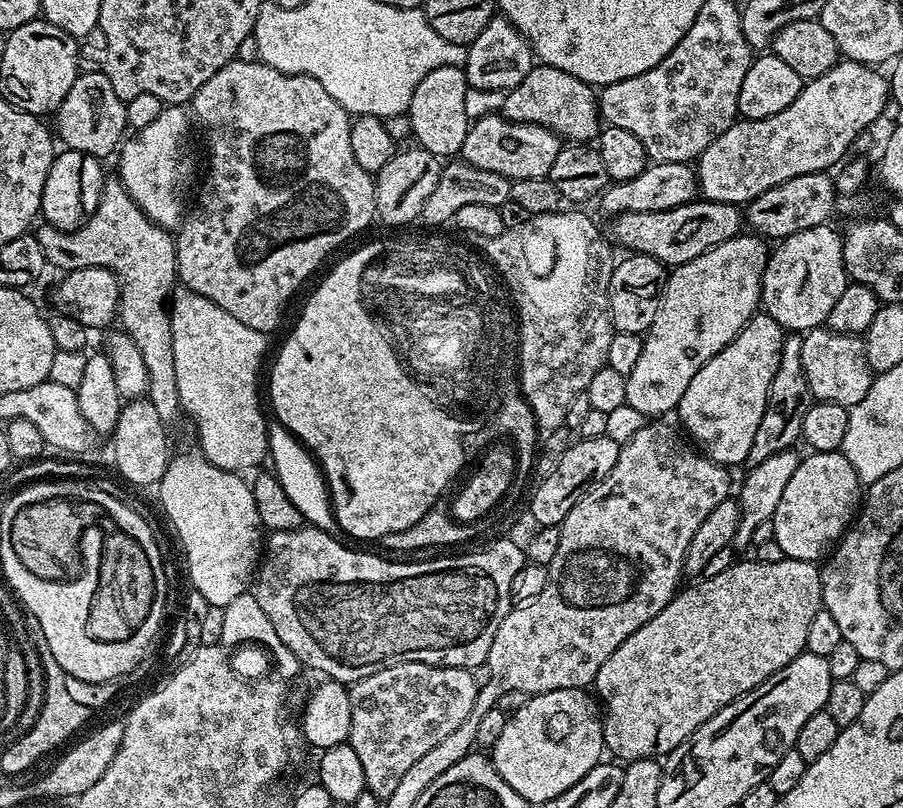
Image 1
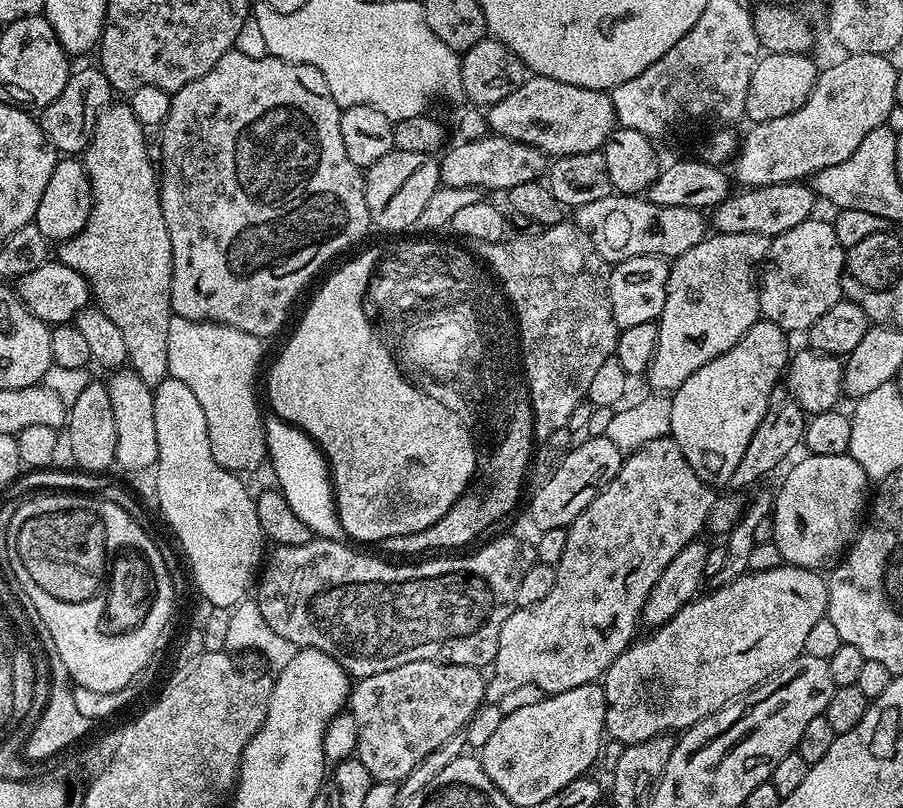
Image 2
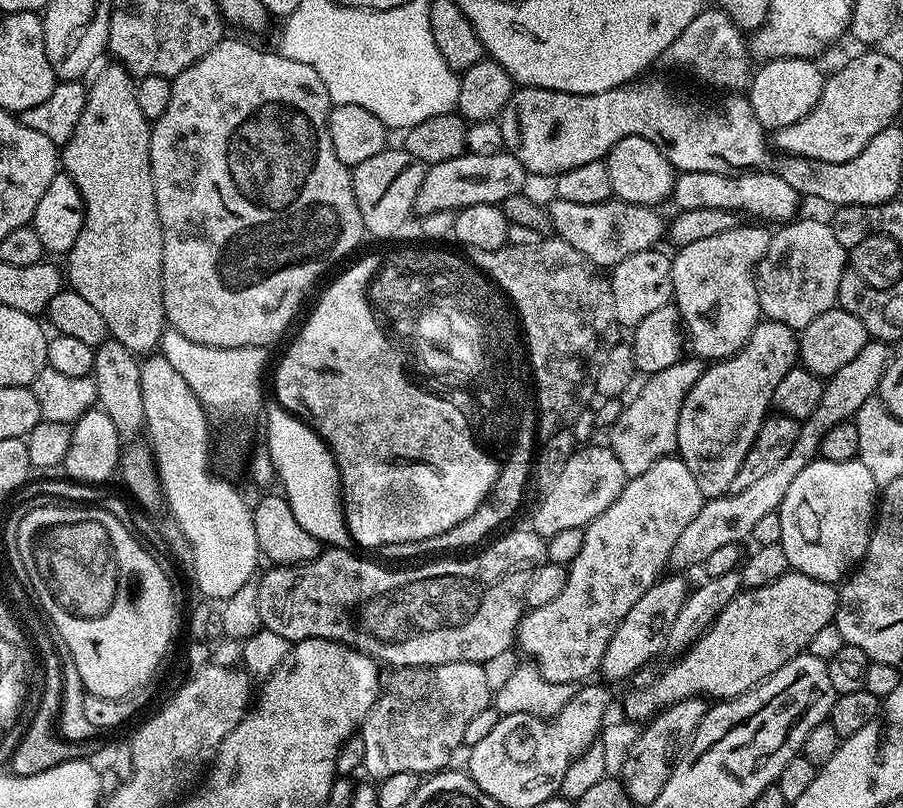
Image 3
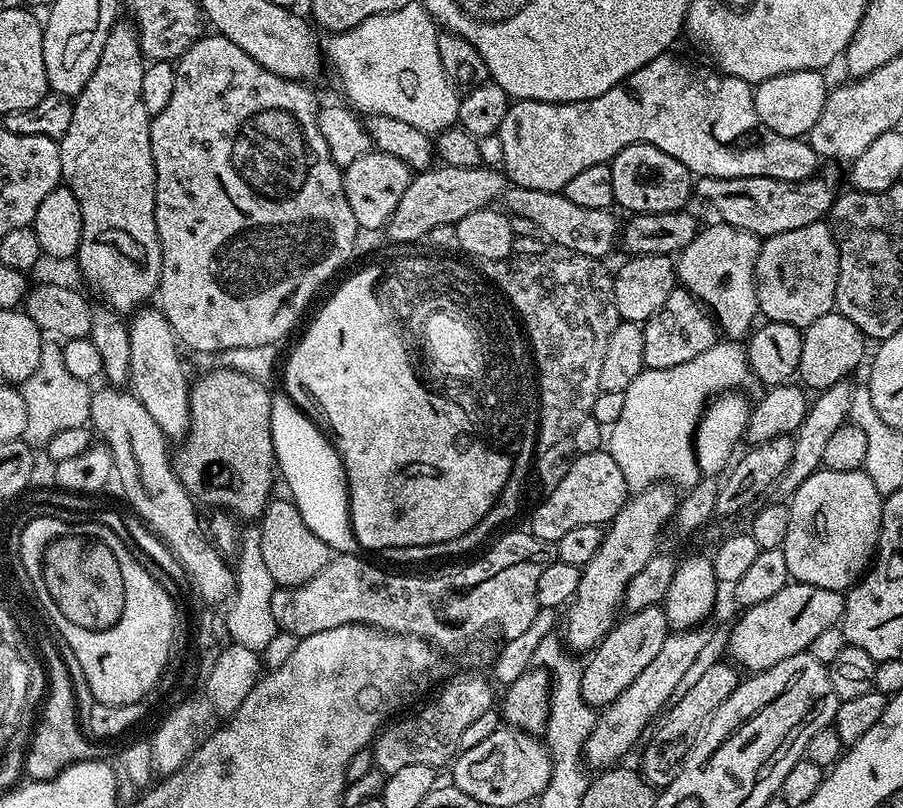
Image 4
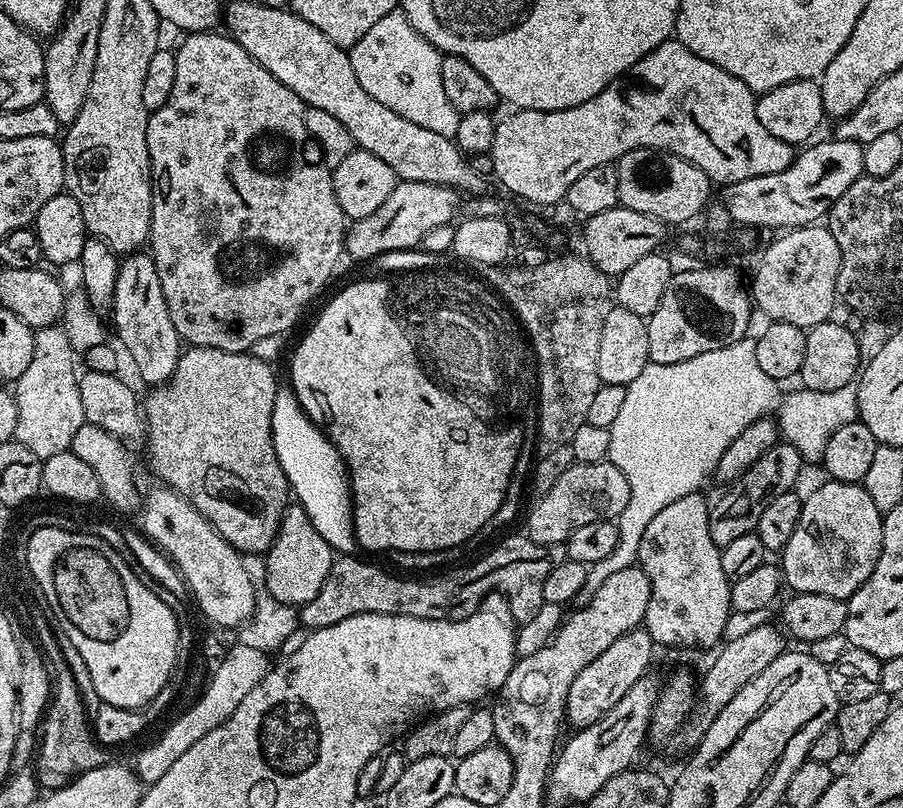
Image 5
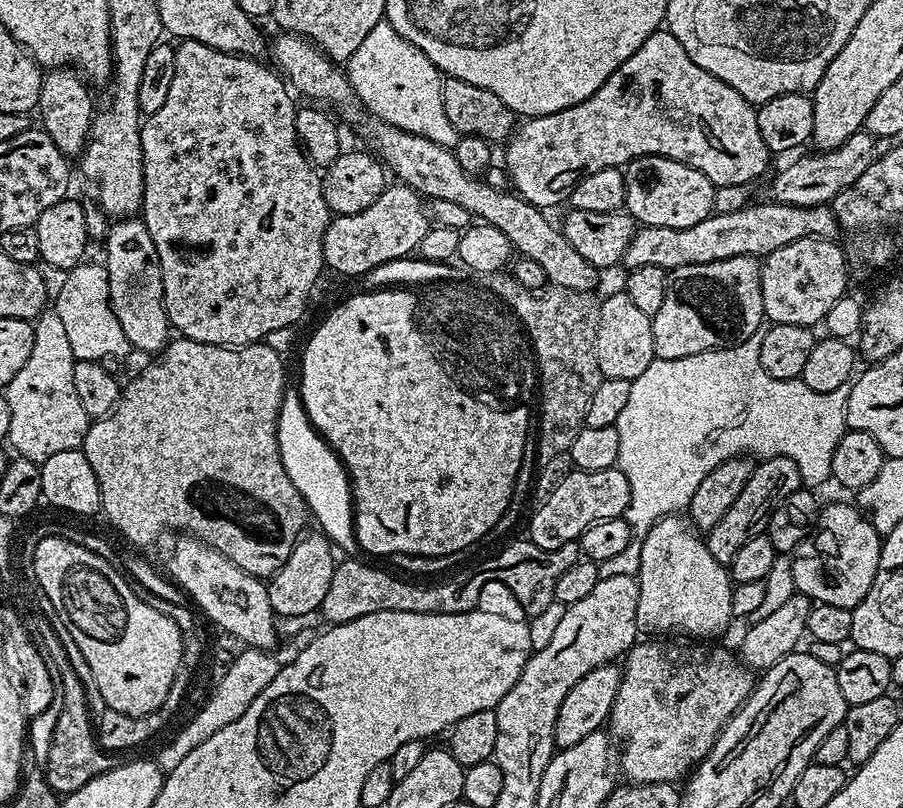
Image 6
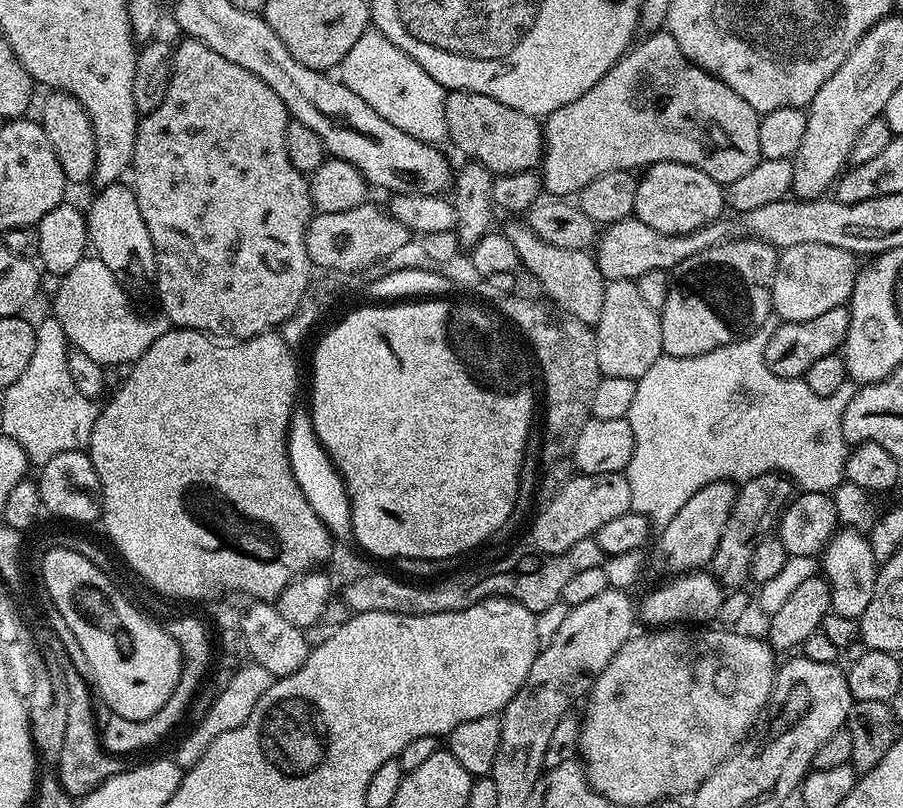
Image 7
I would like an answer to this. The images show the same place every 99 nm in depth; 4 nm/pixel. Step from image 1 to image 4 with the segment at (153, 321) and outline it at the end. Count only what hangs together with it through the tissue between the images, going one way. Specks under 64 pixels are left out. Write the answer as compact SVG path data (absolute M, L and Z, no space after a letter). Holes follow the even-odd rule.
M117 22L113 24L110 34L106 38L106 46L102 46L102 58L98 58L98 66L94 74L90 74L90 82L74 98L72 105L72 117L70 127L66 134L59 140L60 161L62 170L60 178L63 187L69 188L78 198L78 206L82 210L82 242L78 246L74 257L75 263L80 263L80 272L88 279L88 284L105 300L103 302L112 312L117 314L131 314L147 305L148 300L157 295L160 286L160 271L162 270L162 250L158 238L158 226L156 225L156 167L150 150L150 117L146 106L142 106L142 74L146 67L146 61L140 49L140 39L136 33L136 26L131 22Z

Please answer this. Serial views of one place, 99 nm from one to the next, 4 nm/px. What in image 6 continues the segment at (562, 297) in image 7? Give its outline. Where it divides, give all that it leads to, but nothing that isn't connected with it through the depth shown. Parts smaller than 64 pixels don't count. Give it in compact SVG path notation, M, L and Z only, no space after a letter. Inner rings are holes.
M281 31L279 35L273 44L271 41L270 56L272 52L276 59L275 67L282 73L283 79L297 93L300 91L302 95L309 96L312 99L309 101L319 102L348 119L368 139L371 151L379 157L391 175L392 172L396 175L395 179L399 183L414 189L422 198L429 201L442 198L454 202L465 210L470 210L472 217L479 218L490 226L498 226L498 230L502 230L502 234L510 238L513 249L519 255L521 252L528 262L546 270L548 284L557 284L566 290L579 292L592 292L595 289L598 269L586 262L586 258L582 258L582 254L578 254L578 250L574 250L570 242L566 242L563 231L557 225L555 228L544 217L547 215L541 209L517 196L515 191L494 189L480 176L471 176L458 164L453 149L438 146L438 142L430 142L430 138L410 134L398 126L390 126L384 120L379 120L360 101L354 86L350 86L347 71L337 61L329 60L305 36L295 36L294 33L285 31Z

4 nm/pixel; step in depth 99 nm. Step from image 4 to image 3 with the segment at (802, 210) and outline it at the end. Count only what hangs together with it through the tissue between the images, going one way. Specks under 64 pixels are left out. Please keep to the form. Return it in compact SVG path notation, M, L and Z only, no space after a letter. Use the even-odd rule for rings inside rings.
M753 170L751 172L741 172L739 174L714 174L713 172L682 172L677 175L674 186L672 187L671 203L676 203L675 206L679 211L686 210L702 210L703 208L713 208L714 210L730 210L737 214L745 212L748 218L756 218L752 216L761 216L764 221L772 226L783 226L797 219L796 203L798 197L794 186L789 186L787 182L782 182L782 178L776 176L772 170Z

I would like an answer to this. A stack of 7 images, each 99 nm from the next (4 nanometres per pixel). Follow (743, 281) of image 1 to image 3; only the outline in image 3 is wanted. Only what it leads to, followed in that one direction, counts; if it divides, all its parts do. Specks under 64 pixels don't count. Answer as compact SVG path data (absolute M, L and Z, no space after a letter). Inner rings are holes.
M748 222L748 225L737 226L734 230L726 230L726 234L714 234L710 238L705 238L703 242L690 242L690 246L679 249L672 256L672 299L676 305L676 309L680 312L680 322L683 331L686 333L687 347L692 347L691 355L699 358L704 362L715 362L724 360L728 356L733 356L738 350L742 350L742 346L750 338L750 334L755 330L757 324L762 319L760 311L760 303L758 302L758 294L756 293L756 268L760 265L760 259L766 254L766 250L770 246L770 238L772 232L767 227L755 228L755 223Z

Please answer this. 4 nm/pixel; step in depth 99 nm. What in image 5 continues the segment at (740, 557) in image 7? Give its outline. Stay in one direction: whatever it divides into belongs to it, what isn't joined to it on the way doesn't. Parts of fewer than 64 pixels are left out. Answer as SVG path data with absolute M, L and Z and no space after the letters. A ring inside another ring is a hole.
M777 442L740 475L735 482L729 483L728 488L720 496L717 504L713 503L708 509L708 521L710 522L710 538L719 548L725 548L734 538L742 538L742 534L750 534L756 531L758 518L769 506L776 495L783 492L791 492L797 487L796 479L800 476L800 467L805 467L806 461L800 455L799 450L790 443Z

